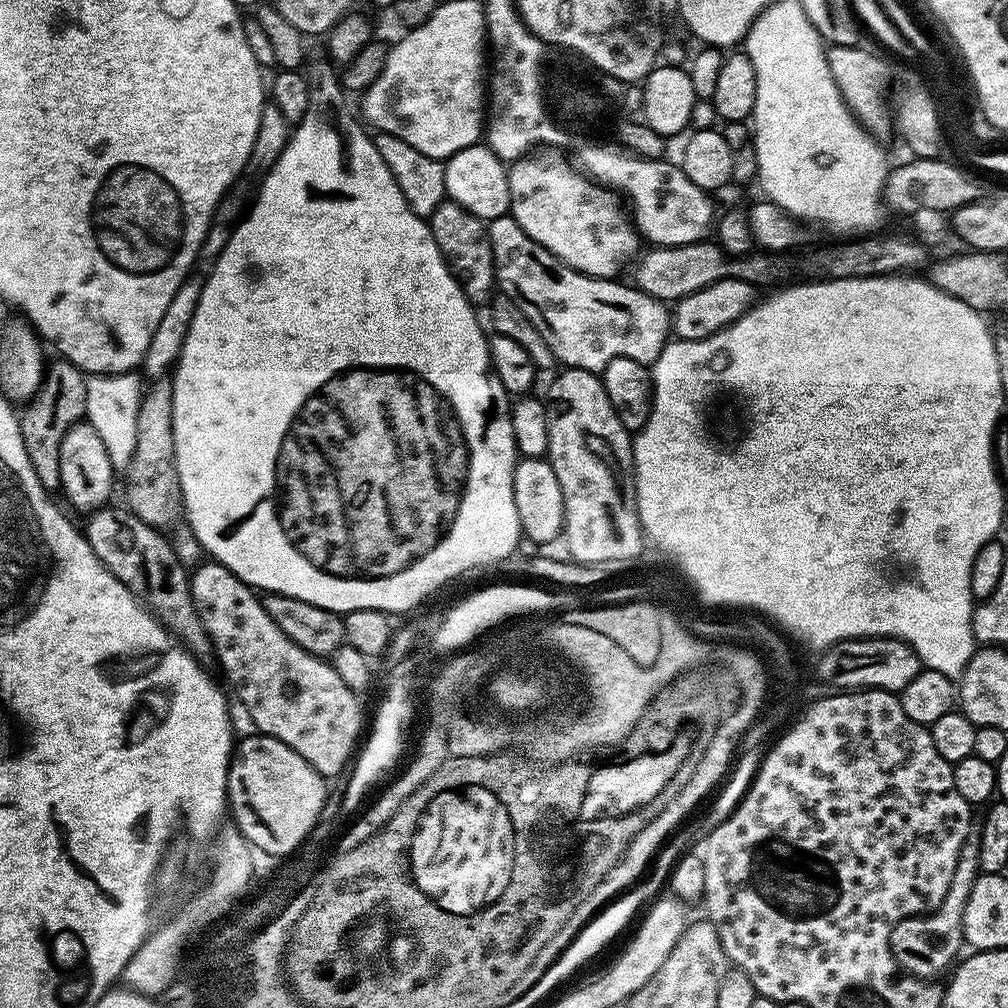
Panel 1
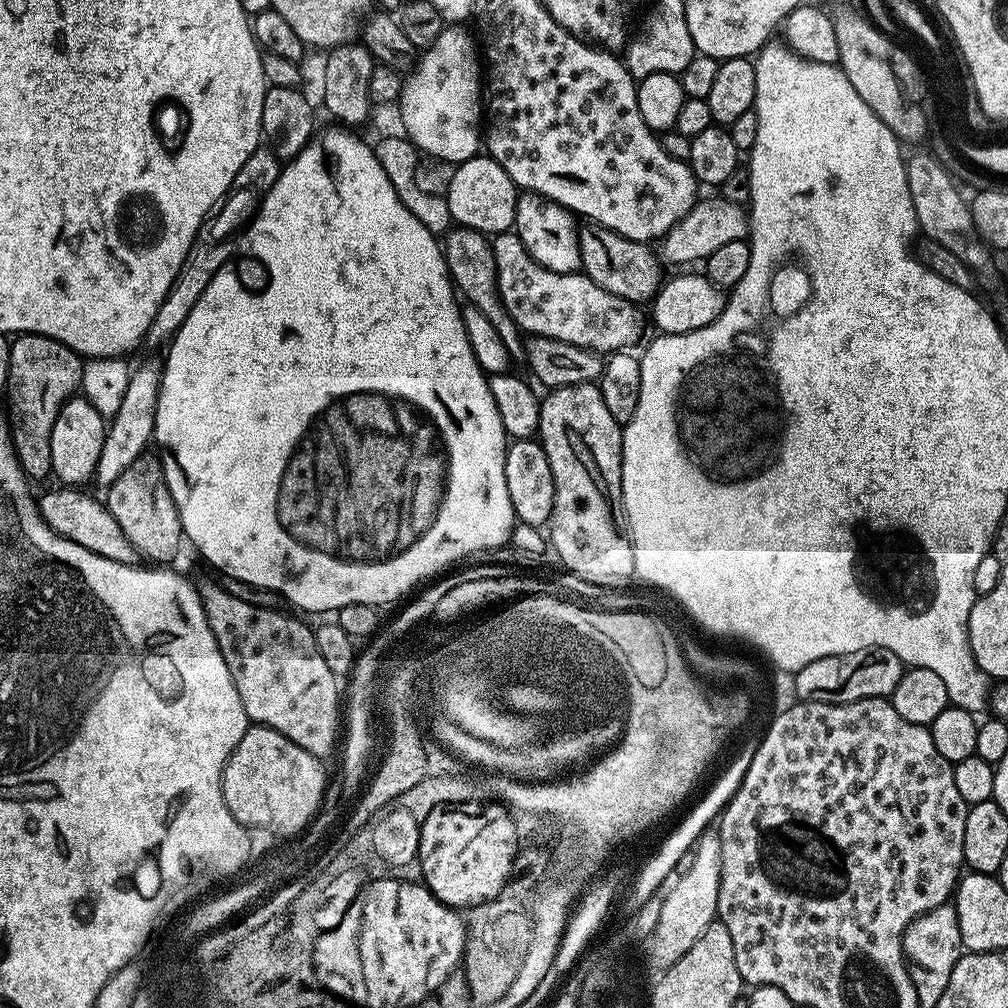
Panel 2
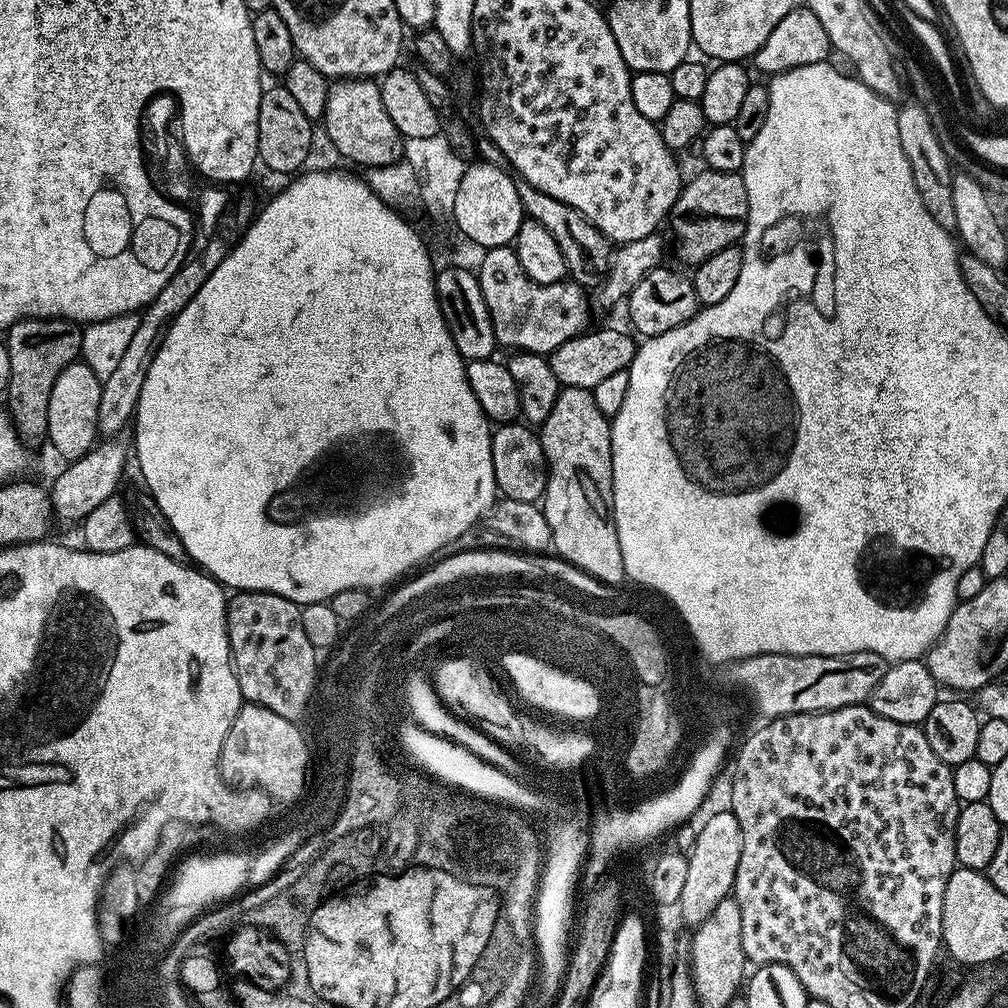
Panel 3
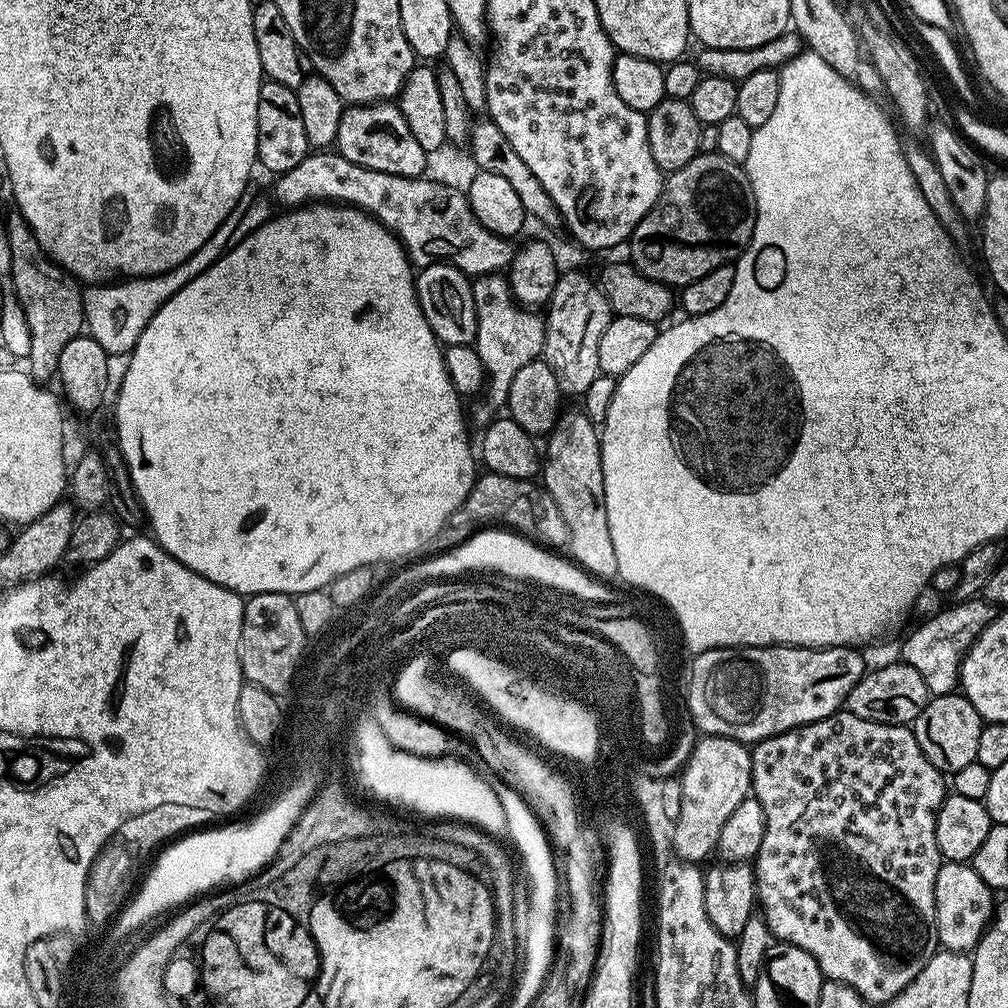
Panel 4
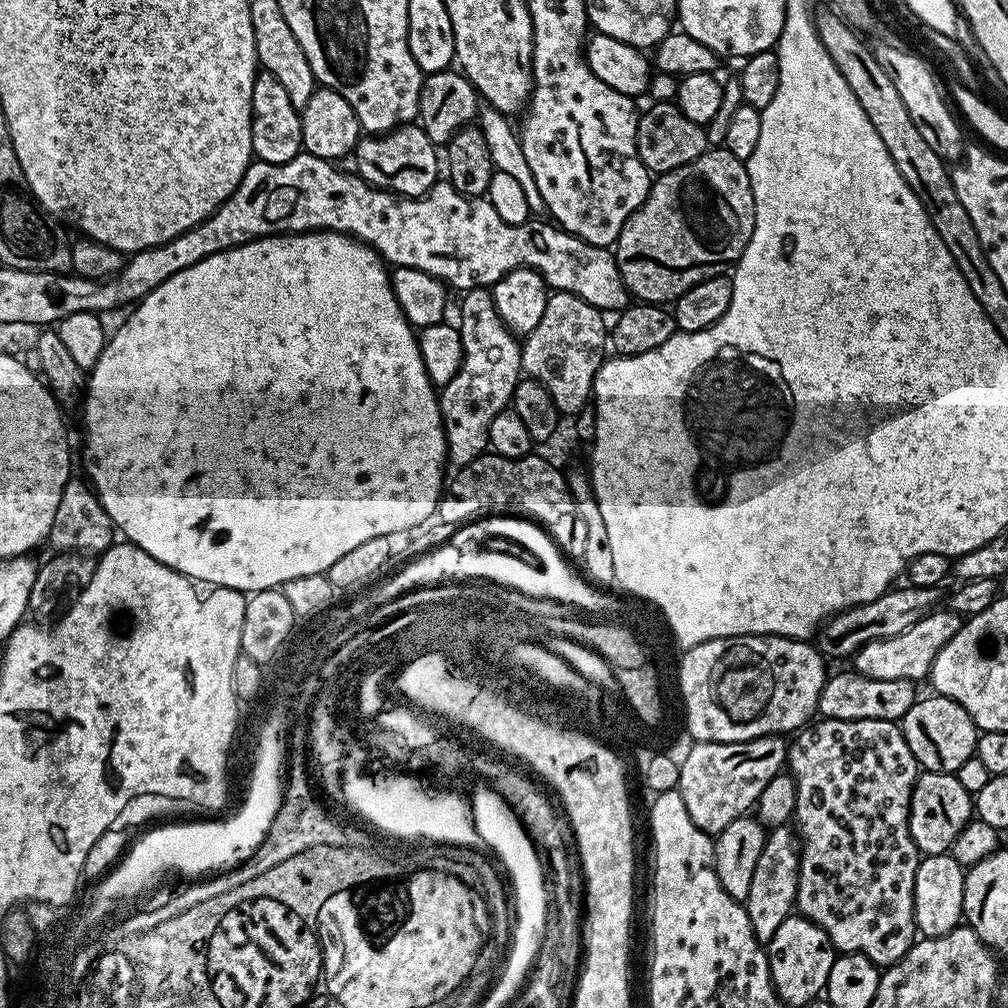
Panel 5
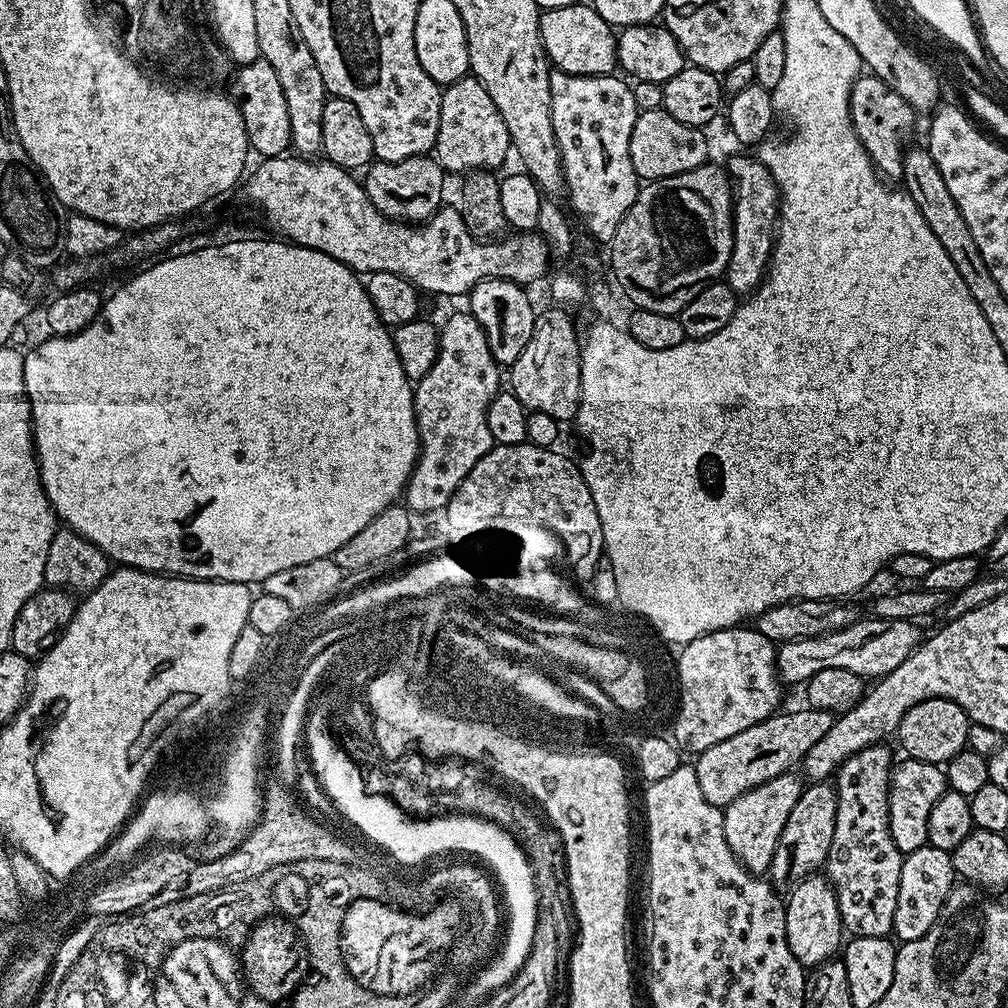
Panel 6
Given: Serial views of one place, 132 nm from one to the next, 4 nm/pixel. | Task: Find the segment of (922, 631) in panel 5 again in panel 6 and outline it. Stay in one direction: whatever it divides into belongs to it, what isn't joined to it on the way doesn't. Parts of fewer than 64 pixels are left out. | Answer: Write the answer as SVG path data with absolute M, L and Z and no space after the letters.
M861 618L842 630L834 630L834 634L785 640L776 648L776 674L785 685L800 686L807 685L818 670L850 670L850 674L879 678L890 674L890 670L898 670L898 666L902 666L902 662L906 662L906 658L920 647L920 626L911 620Z

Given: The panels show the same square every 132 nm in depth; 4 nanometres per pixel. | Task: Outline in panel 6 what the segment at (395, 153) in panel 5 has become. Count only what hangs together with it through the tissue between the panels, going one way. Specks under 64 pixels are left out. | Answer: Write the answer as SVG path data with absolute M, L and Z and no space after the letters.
M425 154L406 158L402 162L376 160L369 164L363 173L362 183L370 202L374 202L374 206L382 215L389 216L391 220L419 225L440 211L445 203L444 179L446 173L439 162L431 155Z

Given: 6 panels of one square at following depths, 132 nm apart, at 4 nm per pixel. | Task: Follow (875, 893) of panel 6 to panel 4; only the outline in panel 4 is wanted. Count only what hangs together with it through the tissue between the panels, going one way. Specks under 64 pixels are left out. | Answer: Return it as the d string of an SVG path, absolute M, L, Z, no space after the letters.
M841 710L822 718L818 722L803 724L797 728L786 730L777 736L771 736L759 741L751 749L752 754L752 788L751 795L762 806L764 811L764 833L762 834L762 846L758 850L754 861L756 874L756 894L758 908L764 917L766 926L771 930L773 937L781 944L793 944L802 950L806 950L818 962L822 974L829 980L837 980L846 986L853 988L858 986L858 994L866 994L865 1005L882 1006L890 1002L900 993L900 986L904 980L896 974L878 974L876 978L868 978L866 974L866 960L858 960L858 944L856 944L856 884L858 882L872 882L872 874L878 874L882 880L888 878L888 882L902 888L922 910L926 916L936 916L934 906L934 882L938 882L938 870L942 863L942 857L938 850L938 838L936 837L936 815L942 806L946 795L946 776L939 772L922 754L922 746L918 746L916 735L911 727L903 724L879 724L870 722L866 718L858 718L854 713Z

